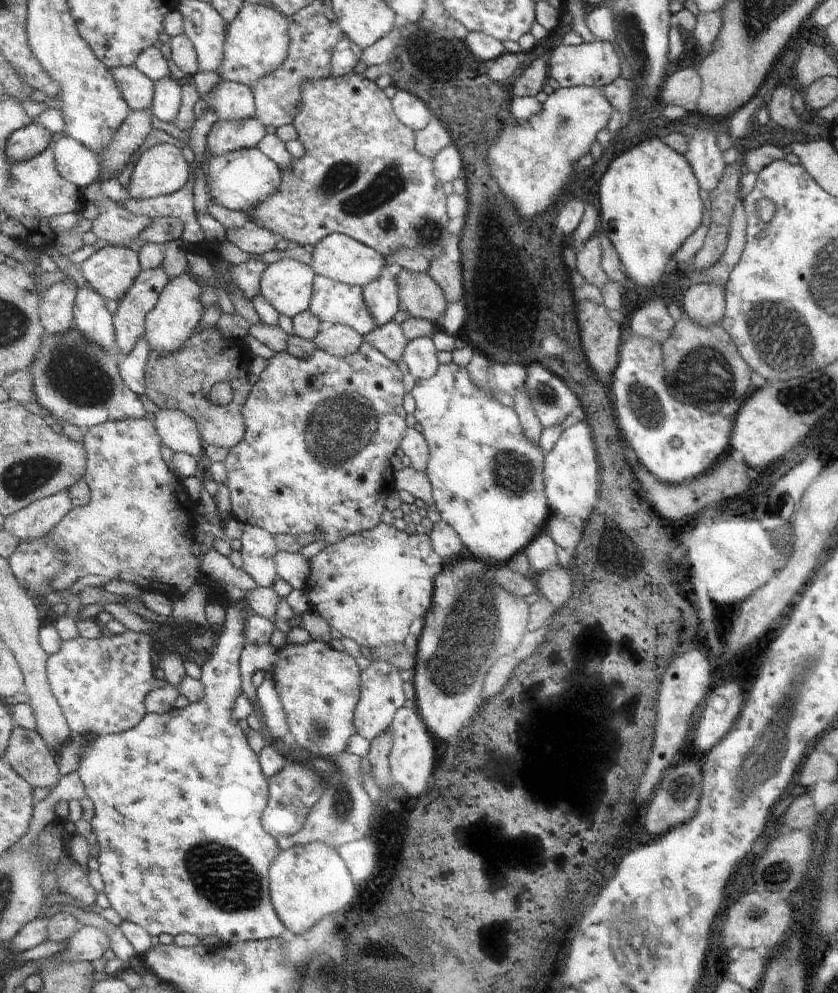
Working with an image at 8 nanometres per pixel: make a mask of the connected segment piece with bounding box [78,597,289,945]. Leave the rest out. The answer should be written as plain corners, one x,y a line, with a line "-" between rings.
244,597
240,601
231,603
227,608
224,629
213,650
210,651
209,660
201,667
200,680
205,686
205,696
199,702
191,703
182,709
175,708
163,714
148,712
135,728
119,734
107,734
107,736
99,737
97,742
91,742
89,748
85,750
85,756
80,760
78,770
80,780
86,789
86,794
95,804
95,818
91,820
90,826
91,831
95,833
96,844
100,850
97,858
100,864
99,871
105,882
104,893
110,901
110,906
122,917
123,921
129,920
129,922
143,926
154,938
161,934
179,936
179,934
188,932
197,938
219,936
223,938
225,944
233,945
247,940
265,940
289,935
288,926
281,922
281,917
277,914
270,890
271,866
281,854
282,849
273,835
264,828
264,812
269,800
268,776
261,766
260,754
251,748
246,731
241,729
239,718
235,716
235,702
241,694
244,694
240,660
249,640
245,638
245,624
251,612
251,606

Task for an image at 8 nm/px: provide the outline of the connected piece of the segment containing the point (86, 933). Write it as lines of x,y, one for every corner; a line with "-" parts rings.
82,925
70,938
67,948
60,953
65,960
91,962
103,958
109,948
111,949
109,934
101,932
101,928

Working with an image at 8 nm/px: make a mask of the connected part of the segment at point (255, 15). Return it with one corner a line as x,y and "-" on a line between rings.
246,3
239,16
228,25
225,60
218,74
225,81
251,87
285,64
289,58
289,44
288,17
273,7

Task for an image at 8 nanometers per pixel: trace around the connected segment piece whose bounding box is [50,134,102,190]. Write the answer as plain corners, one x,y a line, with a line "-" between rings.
63,134
50,147
55,152
58,170
69,182
83,190
98,180
100,160
81,142

